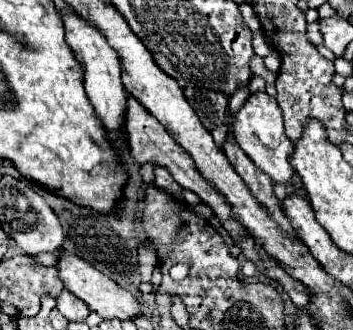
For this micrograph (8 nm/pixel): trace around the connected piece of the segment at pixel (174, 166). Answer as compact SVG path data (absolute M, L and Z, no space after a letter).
M130 95L128 97L128 111L126 111L126 129L128 129L128 145L130 145L130 153L134 163L142 165L142 163L160 163L164 165L170 175L184 187L194 191L206 205L212 207L214 215L218 219L232 219L232 211L230 211L230 203L224 201L224 197L218 193L218 189L214 189L212 183L206 183L206 179L202 179L202 175L198 175L198 167L194 165L194 159L168 135L168 131Z

